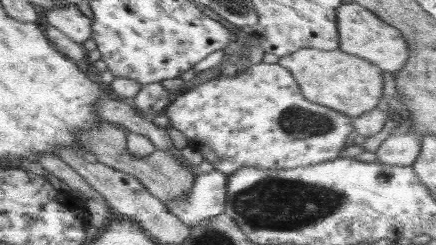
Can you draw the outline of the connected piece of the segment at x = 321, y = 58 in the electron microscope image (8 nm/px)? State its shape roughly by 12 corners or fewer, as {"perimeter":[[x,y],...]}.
{"perimeter":[[341,49],[279,57],[305,100],[351,118],[383,96],[383,71]]}

